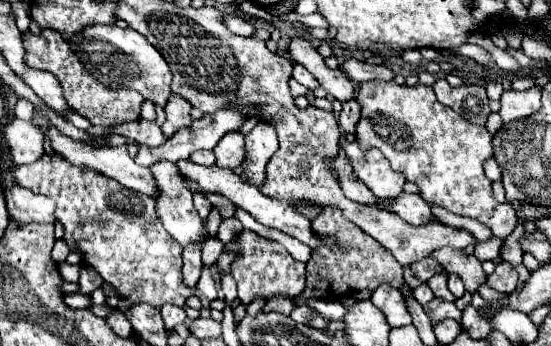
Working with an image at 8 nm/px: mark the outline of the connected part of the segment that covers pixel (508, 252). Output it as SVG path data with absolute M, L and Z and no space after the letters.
M519 223L515 227L515 231L511 233L511 237L507 237L507 241L504 240L505 245L500 253L502 260L511 263L518 272L519 281L517 287L522 287L531 274L523 264L523 250L519 243L521 237L523 237L523 223Z

